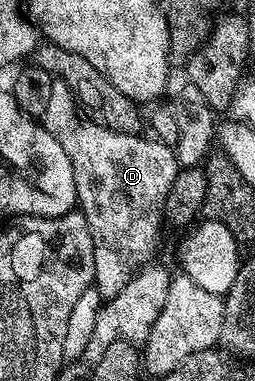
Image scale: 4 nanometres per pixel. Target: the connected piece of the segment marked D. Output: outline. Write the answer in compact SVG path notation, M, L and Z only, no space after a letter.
M56 79L53 80L50 87L50 100L46 111L42 118L42 124L46 131L50 131L50 135L54 135L54 139L58 139L58 143L62 143L62 151L66 151L66 155L70 155L70 163L74 167L74 183L76 184L76 200L78 202L79 212L83 213L86 223L90 227L90 235L94 243L94 275L96 276L95 284L98 286L101 298L111 299L120 293L131 279L133 273L137 269L149 264L153 260L152 257L156 253L156 240L160 237L160 228L165 228L166 218L164 216L164 200L168 198L170 191L170 183L174 183L178 172L178 162L173 146L164 145L161 141L149 139L147 141L144 135L134 133L115 133L106 127L102 127L97 121L93 121L91 116L85 115L82 112L81 106L78 104L76 96L70 91L70 87L65 81Z

